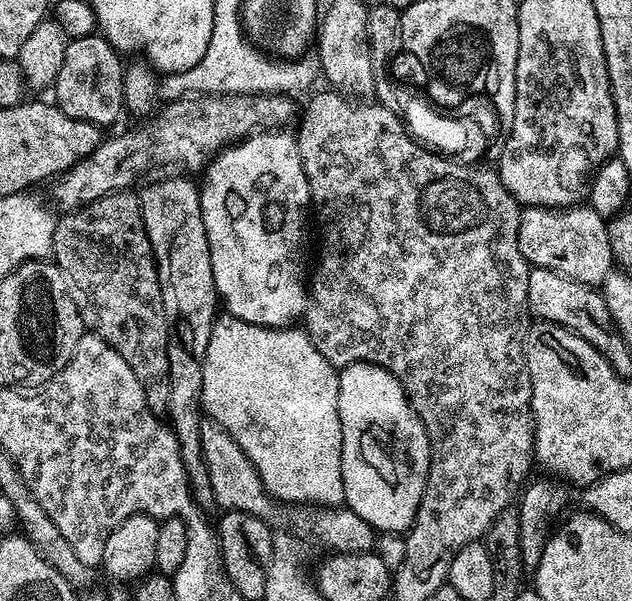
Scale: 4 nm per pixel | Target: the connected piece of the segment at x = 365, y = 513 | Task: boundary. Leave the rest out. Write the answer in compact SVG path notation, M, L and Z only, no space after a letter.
M352 363L339 372L338 417L342 425L342 485L344 503L380 533L404 533L411 527L430 469L428 434L408 404L404 384L375 363Z

